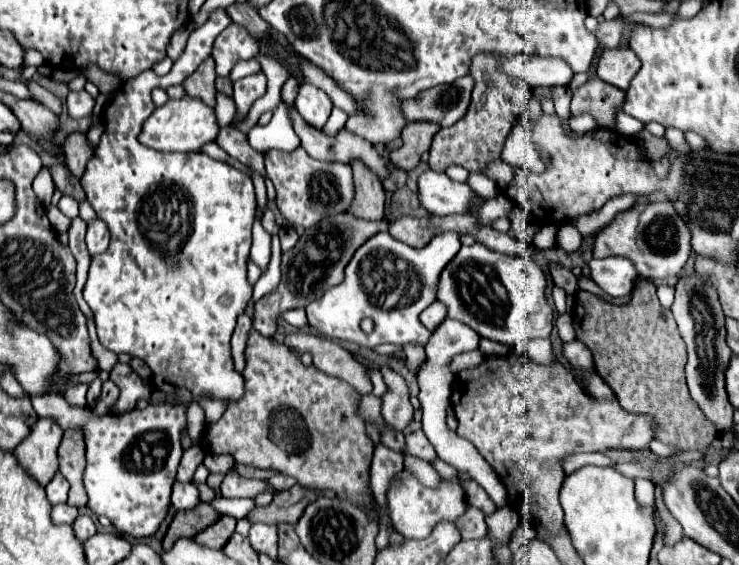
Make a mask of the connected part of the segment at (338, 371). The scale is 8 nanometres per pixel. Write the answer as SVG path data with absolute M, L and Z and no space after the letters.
M298 331L298 333L290 333L284 343L292 347L294 351L298 351L300 355L306 351L312 353L314 365L326 371L328 375L338 375L340 379L348 381L358 391L366 391L364 395L372 393L372 381L368 377L366 365L358 361L356 357L352 357L340 345L328 341L326 337Z

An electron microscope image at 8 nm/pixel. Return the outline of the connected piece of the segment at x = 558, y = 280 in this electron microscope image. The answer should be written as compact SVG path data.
M550 265L550 273L554 279L554 285L566 291L566 295L576 295L578 293L578 277L560 265Z

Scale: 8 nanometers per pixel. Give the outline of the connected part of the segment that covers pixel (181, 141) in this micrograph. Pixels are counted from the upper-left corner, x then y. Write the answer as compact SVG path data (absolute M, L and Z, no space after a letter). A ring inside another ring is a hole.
M182 97L180 101L166 101L162 107L154 109L152 117L144 121L144 127L138 135L140 143L146 147L152 147L156 151L200 151L204 143L214 141L218 135L216 115L210 107L200 103L200 99Z

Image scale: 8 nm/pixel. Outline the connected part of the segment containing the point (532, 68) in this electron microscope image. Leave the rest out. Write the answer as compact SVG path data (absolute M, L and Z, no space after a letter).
M524 53L504 59L500 69L510 77L526 81L530 87L568 85L574 77L574 71L568 67L568 63L564 63L564 59L524 55Z

